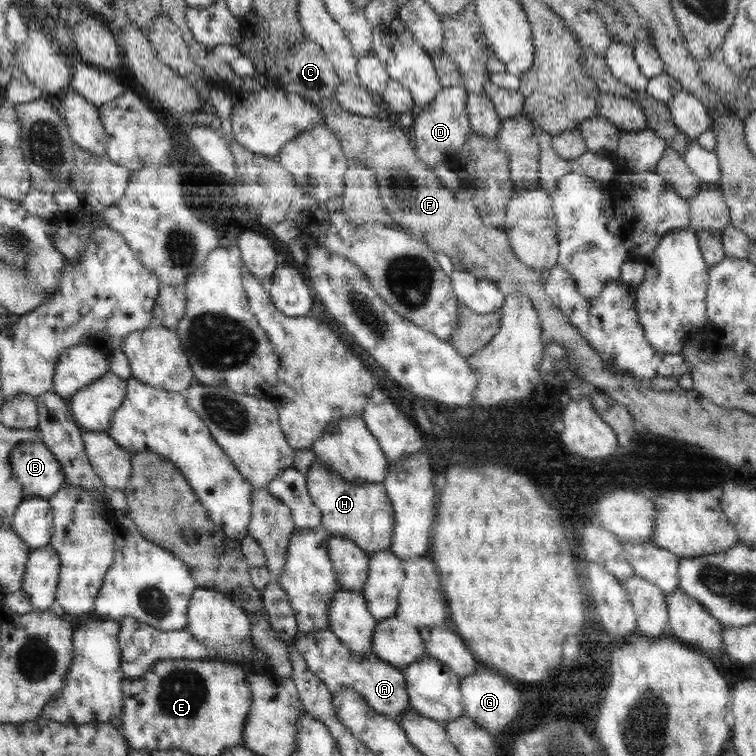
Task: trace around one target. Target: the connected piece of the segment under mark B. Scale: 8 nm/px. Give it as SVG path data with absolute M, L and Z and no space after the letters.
M41 441L20 442L12 448L9 458L14 476L22 485L25 497L49 499L65 483L65 472L56 457Z

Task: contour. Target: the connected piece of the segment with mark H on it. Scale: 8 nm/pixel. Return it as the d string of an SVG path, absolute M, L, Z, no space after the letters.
M319 458L311 464L305 477L309 495L320 509L321 525L330 535L346 537L368 554L390 548L393 539L394 511L382 482L351 484L339 474L335 474Z

